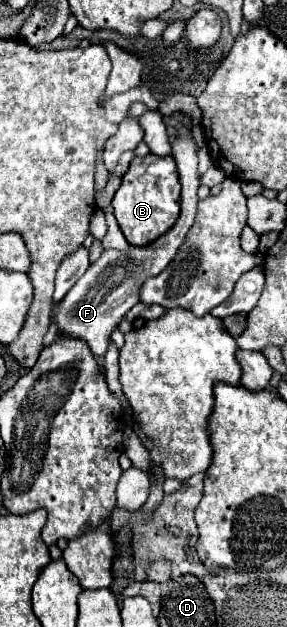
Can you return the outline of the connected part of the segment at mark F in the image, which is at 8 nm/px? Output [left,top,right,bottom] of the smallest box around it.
[54,136,200,358]

